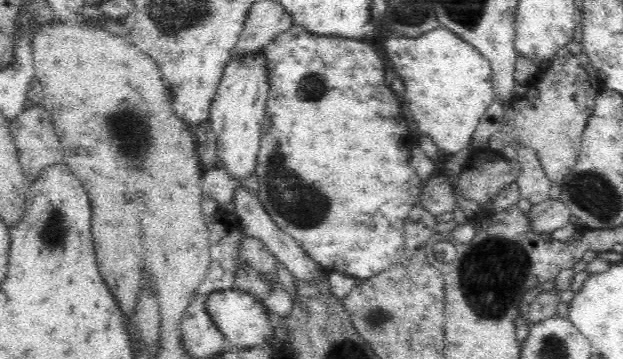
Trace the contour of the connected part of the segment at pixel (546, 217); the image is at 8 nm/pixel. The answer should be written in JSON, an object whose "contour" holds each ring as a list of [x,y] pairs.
{"contour":[[[547,199],[542,203],[533,204],[526,212],[531,230],[538,235],[552,233],[570,223],[571,208],[558,199]]]}

